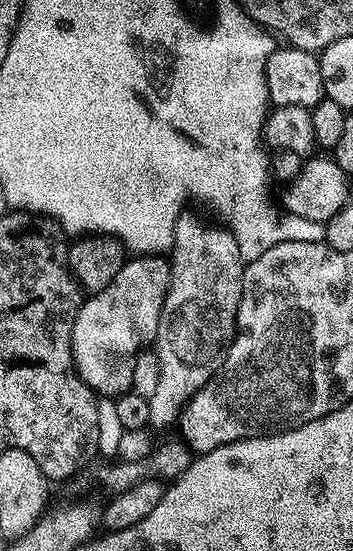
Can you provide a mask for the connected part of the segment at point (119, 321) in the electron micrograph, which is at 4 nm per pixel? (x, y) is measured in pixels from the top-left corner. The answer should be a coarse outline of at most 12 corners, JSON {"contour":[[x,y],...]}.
{"contour":[[165,255],[127,259],[72,326],[74,369],[106,398],[133,389],[157,329]]}

